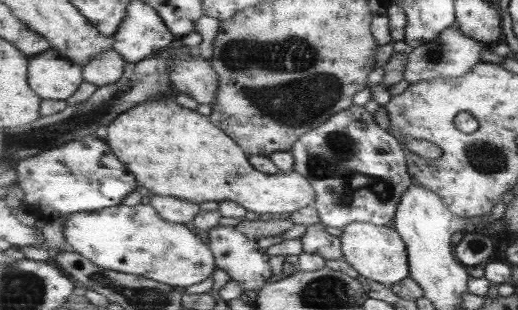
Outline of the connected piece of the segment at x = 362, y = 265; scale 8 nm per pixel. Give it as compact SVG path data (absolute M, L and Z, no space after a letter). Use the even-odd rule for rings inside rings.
M353 222L342 228L342 252L345 260L368 280L382 284L402 282L410 276L409 252L393 225L378 226L371 222Z

